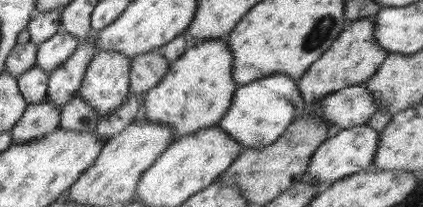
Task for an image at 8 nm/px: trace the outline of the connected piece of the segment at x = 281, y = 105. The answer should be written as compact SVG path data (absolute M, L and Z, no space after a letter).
M275 74L237 87L231 105L218 126L238 141L243 149L263 149L275 143L291 123L305 115L306 108L297 81L287 75Z

